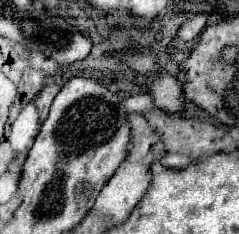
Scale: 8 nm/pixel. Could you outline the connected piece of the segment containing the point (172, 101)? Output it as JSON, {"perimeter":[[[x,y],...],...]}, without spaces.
{"perimeter":[[[163,76],[155,82],[151,82],[151,86],[153,86],[153,104],[157,108],[163,108],[171,113],[183,111],[185,107],[183,83],[172,76]]]}

